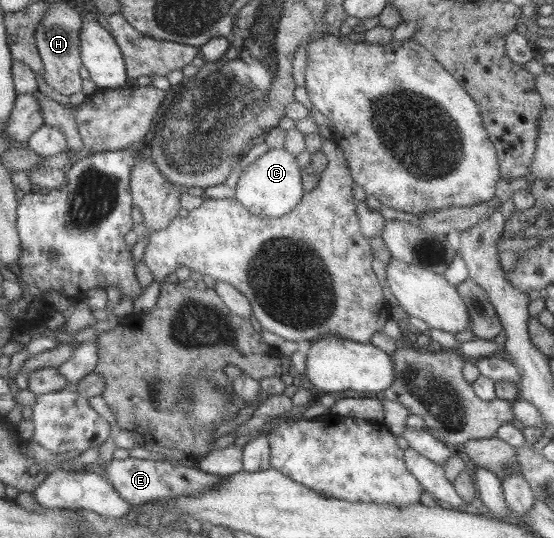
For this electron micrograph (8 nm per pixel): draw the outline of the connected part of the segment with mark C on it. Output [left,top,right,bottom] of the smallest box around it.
[234,149,304,218]

